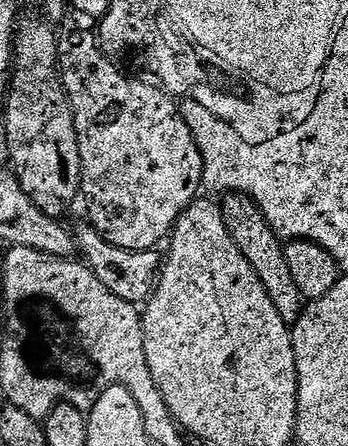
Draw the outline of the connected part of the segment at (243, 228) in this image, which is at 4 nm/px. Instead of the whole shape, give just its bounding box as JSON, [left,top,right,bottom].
[221,192,301,324]

